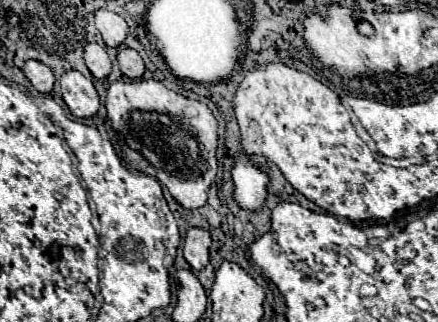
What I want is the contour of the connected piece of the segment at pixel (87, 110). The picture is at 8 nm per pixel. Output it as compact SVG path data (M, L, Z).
M67 70L59 78L59 84L61 84L61 96L73 116L91 118L97 114L101 100L89 78L85 78L77 70Z

